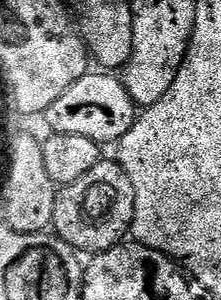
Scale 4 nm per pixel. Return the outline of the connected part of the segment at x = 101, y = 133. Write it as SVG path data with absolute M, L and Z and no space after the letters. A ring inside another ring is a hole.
M88 73L69 87L45 113L45 120L56 135L76 135L89 137L89 141L100 145L118 144L125 133L135 123L137 105L127 92L122 78L111 73Z

